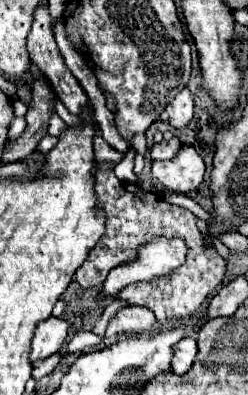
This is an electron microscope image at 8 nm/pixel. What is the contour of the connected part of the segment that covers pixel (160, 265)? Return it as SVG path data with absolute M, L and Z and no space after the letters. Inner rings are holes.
M154 238L152 242L140 246L136 250L136 258L132 258L130 262L126 264L120 264L116 266L114 270L110 270L102 290L100 290L100 296L98 296L98 302L104 302L106 298L118 298L120 290L124 290L128 284L134 284L134 282L152 282L156 278L164 278L168 276L172 270L176 270L178 266L184 264L186 260L186 252L188 252L188 246L184 242L184 238Z

